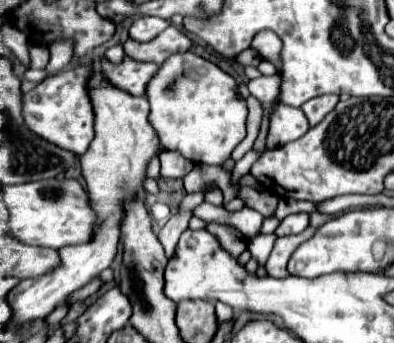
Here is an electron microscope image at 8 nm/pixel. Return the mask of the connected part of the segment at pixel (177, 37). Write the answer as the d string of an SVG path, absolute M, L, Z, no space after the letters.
M169 26L157 38L149 40L145 44L135 42L131 38L123 44L125 56L135 58L137 62L155 62L155 64L163 64L171 54L185 52L189 48L191 48L191 40L175 26Z

